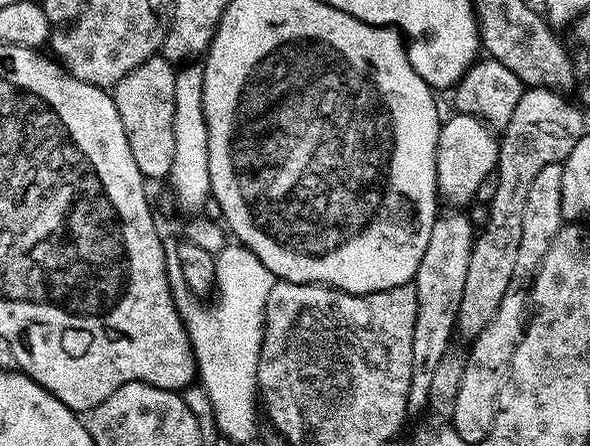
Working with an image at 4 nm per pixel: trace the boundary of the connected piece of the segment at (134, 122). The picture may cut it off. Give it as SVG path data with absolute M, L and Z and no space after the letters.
M162 54L149 57L137 69L133 69L113 88L117 113L121 113L121 125L125 125L125 137L141 169L144 180L166 180L173 165L173 109L175 108L176 68Z

